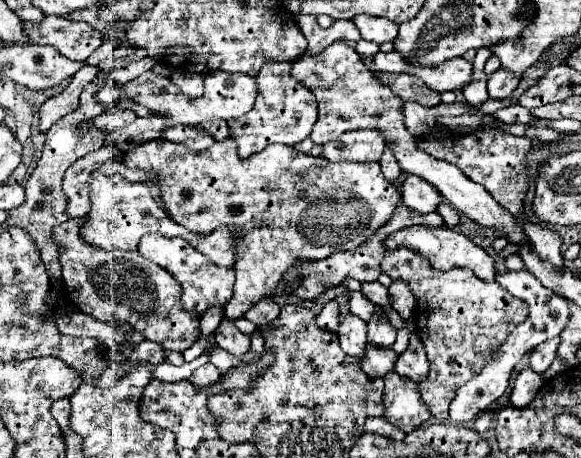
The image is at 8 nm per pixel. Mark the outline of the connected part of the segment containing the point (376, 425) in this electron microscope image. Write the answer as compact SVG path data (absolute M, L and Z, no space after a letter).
M369 417L369 421L365 421L365 431L367 433L377 433L395 441L403 441L405 433L399 429L393 429L393 425L389 425L383 417Z

